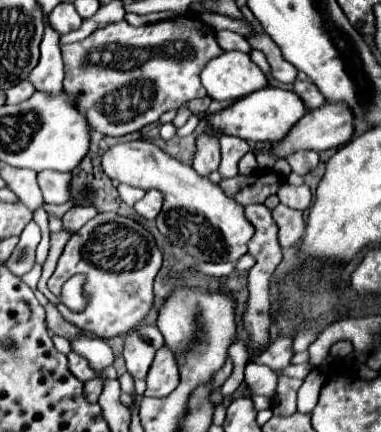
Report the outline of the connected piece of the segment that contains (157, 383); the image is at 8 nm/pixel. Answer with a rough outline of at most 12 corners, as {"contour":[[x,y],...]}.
{"contour":[[156,351],[146,397],[166,397],[180,383],[176,355]]}

